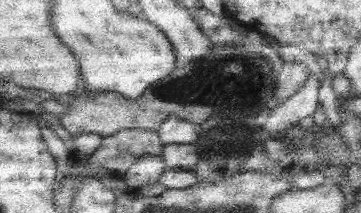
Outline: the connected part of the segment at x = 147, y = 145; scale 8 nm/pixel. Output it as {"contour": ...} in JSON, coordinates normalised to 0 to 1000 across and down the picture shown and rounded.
{"contour":[[[404,606],[346,610],[291,643],[285,685],[241,751],[260,812],[266,789],[310,798],[330,826],[404,732],[449,732],[460,667],[435,615]]]}

